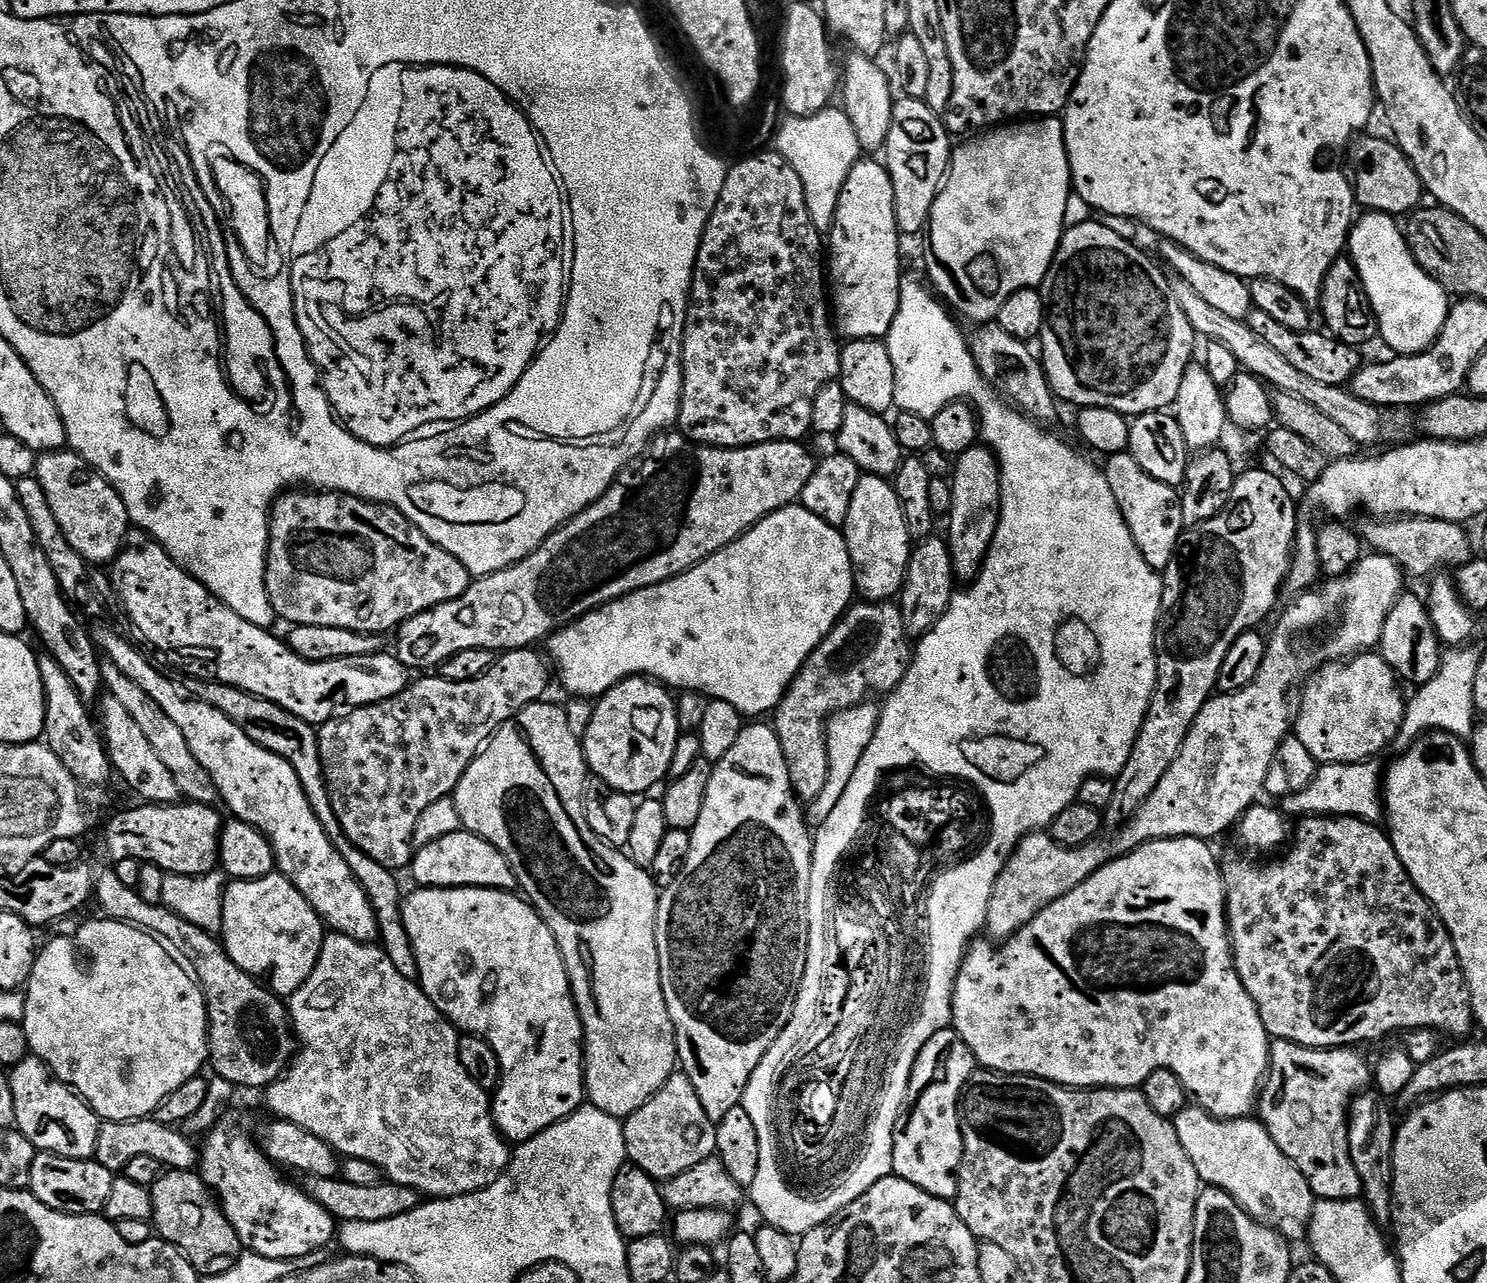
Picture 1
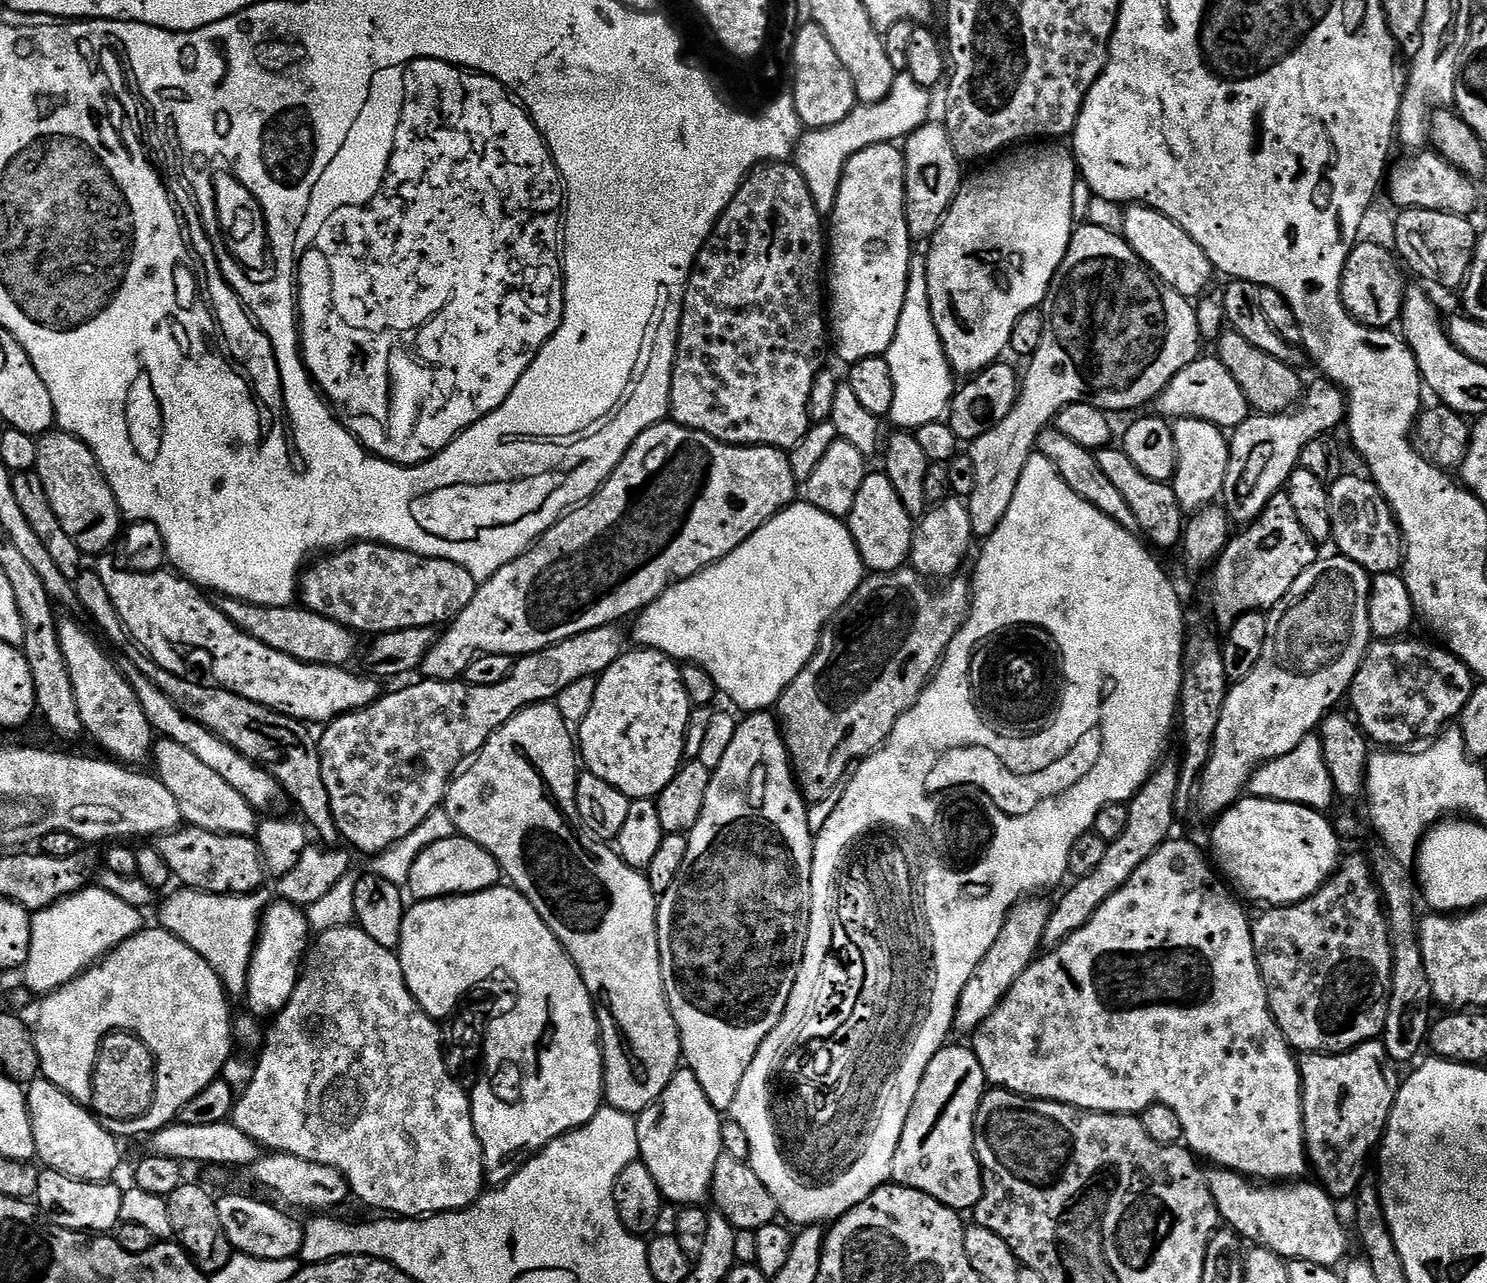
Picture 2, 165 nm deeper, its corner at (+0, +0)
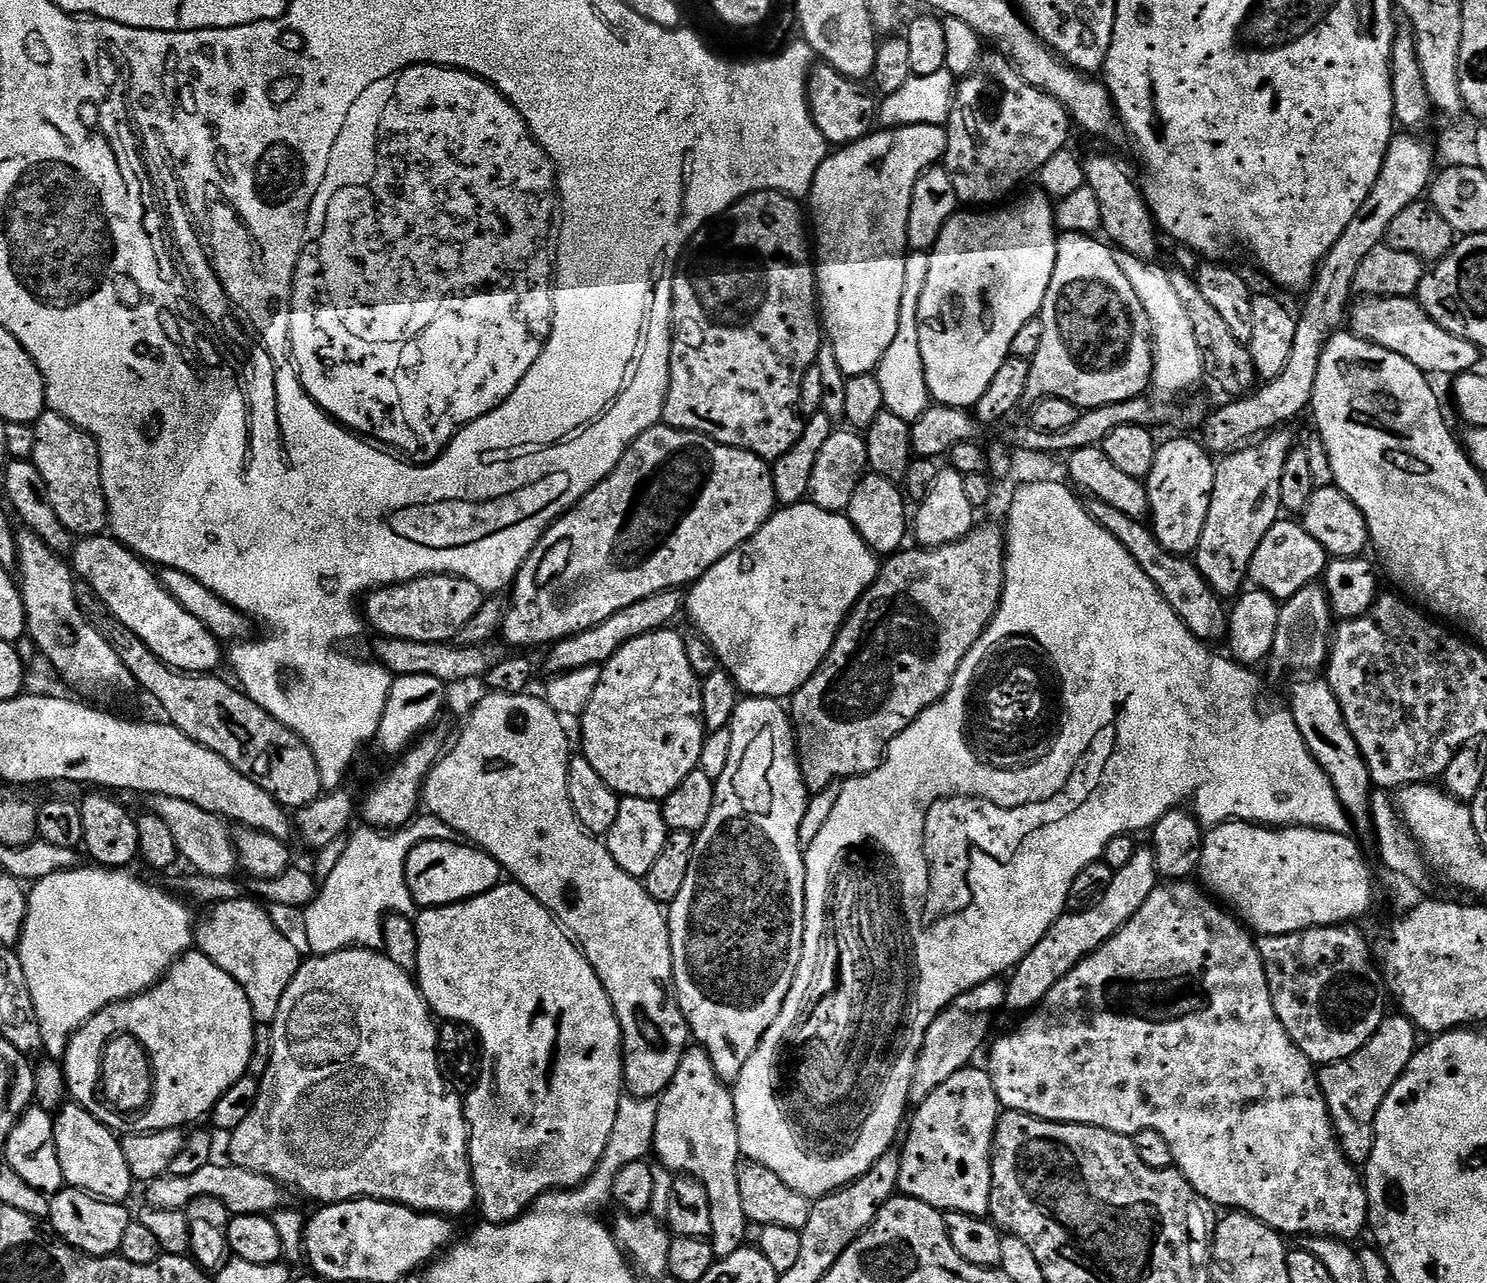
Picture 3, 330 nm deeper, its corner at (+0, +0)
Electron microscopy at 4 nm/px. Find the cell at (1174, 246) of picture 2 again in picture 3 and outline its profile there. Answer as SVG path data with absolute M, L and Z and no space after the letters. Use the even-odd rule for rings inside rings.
M1092 156L1089 160L1087 158L1083 161L1083 166L1087 187L1094 190L1100 203L1103 235L1117 249L1125 248L1123 251L1127 255L1136 256L1139 260L1155 261L1157 259L1156 232L1158 233L1158 224L1152 215L1142 188L1139 188L1124 173L1123 166L1112 156Z

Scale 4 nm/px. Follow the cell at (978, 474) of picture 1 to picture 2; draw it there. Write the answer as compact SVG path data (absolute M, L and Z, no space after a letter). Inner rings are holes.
M1091 222L1081 223L1073 231L1066 254L1054 274L1052 284L1048 287L1048 296L1044 299L1042 311L1046 322L1046 330L1042 334L1042 346L1038 346L1038 350L1027 361L1028 373L1025 376L1023 373L1016 404L1010 410L1010 414L1006 414L1006 418L1002 418L1002 422L998 422L998 426L994 426L994 430L986 430L986 434L982 434L982 438L971 441L969 448L972 449L967 449L966 452L966 455L974 462L974 482L976 485L974 486L974 494L966 497L966 503L970 510L972 535L976 538L990 537L994 534L994 530L998 530L1002 518L1006 518L1006 510L1010 510L1010 501L1014 499L1014 490L1018 490L1018 478L1022 478L1022 470L1026 470L1026 462L1034 454L1036 439L1039 438L1045 428L1055 421L1056 415L1066 406L1085 400L1088 404L1103 408L1109 414L1115 414L1115 412L1128 412L1131 408L1140 408L1143 404L1151 405L1159 396L1161 390L1170 382L1170 378L1174 378L1174 374L1178 374L1178 370L1190 366L1190 362L1194 362L1202 352L1202 349L1200 349L1202 341L1198 330L1198 318L1196 317L1193 301L1187 296L1178 294L1178 290L1174 290L1169 284L1162 283L1140 261L1138 254L1134 254L1134 250L1125 242L1123 235L1110 230L1102 230L1097 224Z

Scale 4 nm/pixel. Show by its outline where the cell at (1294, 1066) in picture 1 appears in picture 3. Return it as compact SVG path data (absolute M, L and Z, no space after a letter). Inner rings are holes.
M1403 1014L1392 1015L1385 1015L1375 1034L1349 1060L1339 1060L1337 1064L1321 1067L1318 1072L1320 1089L1324 1092L1324 1101L1332 1116L1340 1147L1357 1166L1367 1164L1376 1137L1378 1110L1418 1050L1416 1025Z

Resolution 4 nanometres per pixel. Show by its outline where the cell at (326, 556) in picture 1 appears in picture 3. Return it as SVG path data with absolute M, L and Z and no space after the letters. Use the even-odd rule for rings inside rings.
M419 576L404 584L388 584L367 593L362 604L362 616L367 627L369 624L384 638L447 644L455 641L462 626L478 614L485 599L483 590L461 576Z

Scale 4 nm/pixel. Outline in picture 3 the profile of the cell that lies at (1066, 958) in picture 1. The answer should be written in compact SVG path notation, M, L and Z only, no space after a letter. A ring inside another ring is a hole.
M1168 882L1163 886L1157 886L1154 894L1150 894L1150 898L1146 898L1146 906L1142 906L1142 910L1138 910L1138 914L1134 914L1134 918L1130 918L1130 922L1126 926L1122 926L1122 930L1118 930L1118 934L1114 934L1114 938L1110 938L1097 952L1092 952L1082 962L1078 962L1078 966L1074 966L1074 970L1070 970L1070 974L1066 974L1066 978L1059 980L1046 994L1044 1000L1021 1019L1024 1021L1013 1032L998 1037L996 1041L993 1039L991 1041L991 1044L993 1043L992 1053L988 1056L988 1064L986 1063L988 1077L994 1082L994 1090L998 1094L1001 1105L1009 1112L1025 1112L1043 1120L1066 1122L1067 1124L1089 1124L1106 1130L1114 1130L1118 1134L1131 1137L1138 1135L1142 1130L1158 1130L1158 1134L1162 1134L1162 1138L1166 1138L1166 1142L1170 1142L1173 1165L1179 1168L1180 1173L1194 1186L1197 1194L1204 1197L1209 1205L1221 1204L1224 1210L1249 1212L1254 1218L1258 1218L1264 1224L1269 1224L1272 1228L1275 1228L1277 1232L1287 1234L1289 1237L1291 1237L1290 1235L1304 1236L1303 1238L1330 1236L1333 1240L1356 1242L1356 1239L1363 1232L1365 1235L1368 1228L1368 1191L1364 1188L1364 1181L1357 1165L1345 1156L1344 1149L1340 1147L1336 1129L1332 1126L1332 1116L1328 1112L1328 1107L1324 1101L1324 1092L1320 1089L1317 1069L1311 1060L1304 1057L1302 1050L1298 1050L1296 1043L1288 1037L1278 1014L1274 1010L1274 1002L1270 998L1270 990L1264 973L1264 960L1260 957L1260 951L1256 949L1256 940L1253 933L1231 911L1221 907L1203 887L1193 884L1192 882Z

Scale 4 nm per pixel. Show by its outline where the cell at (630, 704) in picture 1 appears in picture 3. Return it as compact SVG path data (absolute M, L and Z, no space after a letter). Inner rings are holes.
M671 627L661 628L658 632L650 634L642 634L633 640L627 642L619 648L601 667L600 677L598 678L598 686L594 690L594 698L590 698L590 706L586 706L580 724L580 740L584 743L582 754L590 762L590 766L594 766L594 770L598 770L601 778L606 778L606 782L621 797L633 796L634 798L646 798L663 802L669 794L674 790L678 790L682 778L686 778L686 774L690 774L696 768L700 767L700 755L702 754L702 746L704 745L704 719L702 718L702 688L700 677L694 674L694 670L690 670L690 661L686 658L686 646L684 645L684 637L678 631L672 632Z

